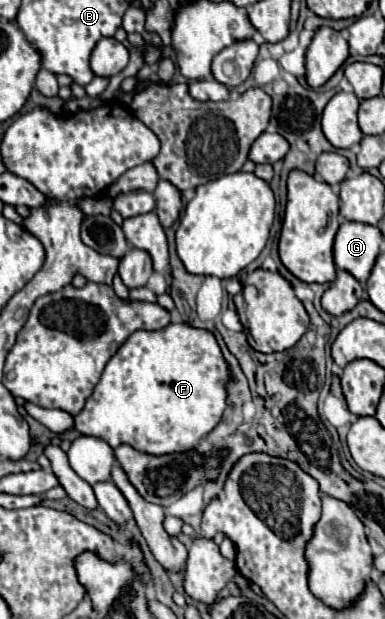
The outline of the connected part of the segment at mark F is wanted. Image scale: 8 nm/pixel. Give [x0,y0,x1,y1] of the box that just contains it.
[75,323,233,455]

